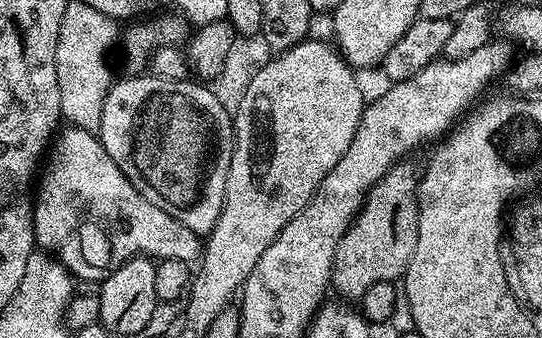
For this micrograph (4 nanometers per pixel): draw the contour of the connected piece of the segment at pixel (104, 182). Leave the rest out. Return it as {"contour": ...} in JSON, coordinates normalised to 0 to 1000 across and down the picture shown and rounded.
{"contour":[[[124,373],[100,405],[83,494],[68,533],[68,565],[61,580],[61,648],[66,725],[100,751],[124,790],[133,820],[146,825],[148,817],[148,831],[153,834],[196,828],[197,814],[218,799],[232,769],[244,769],[247,757],[284,763],[288,772],[360,775],[369,766],[378,731],[369,689],[349,680],[341,657],[327,657],[319,633],[304,633],[304,621],[269,592],[242,547],[238,527],[223,515],[216,479],[201,467],[181,399],[159,391],[153,379]]]}

